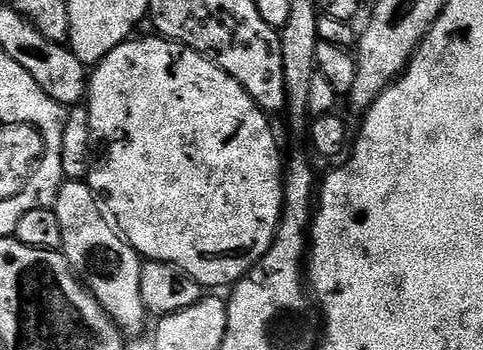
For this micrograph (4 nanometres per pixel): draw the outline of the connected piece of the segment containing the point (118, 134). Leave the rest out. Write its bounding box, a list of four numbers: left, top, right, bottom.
[87,34,285,289]

